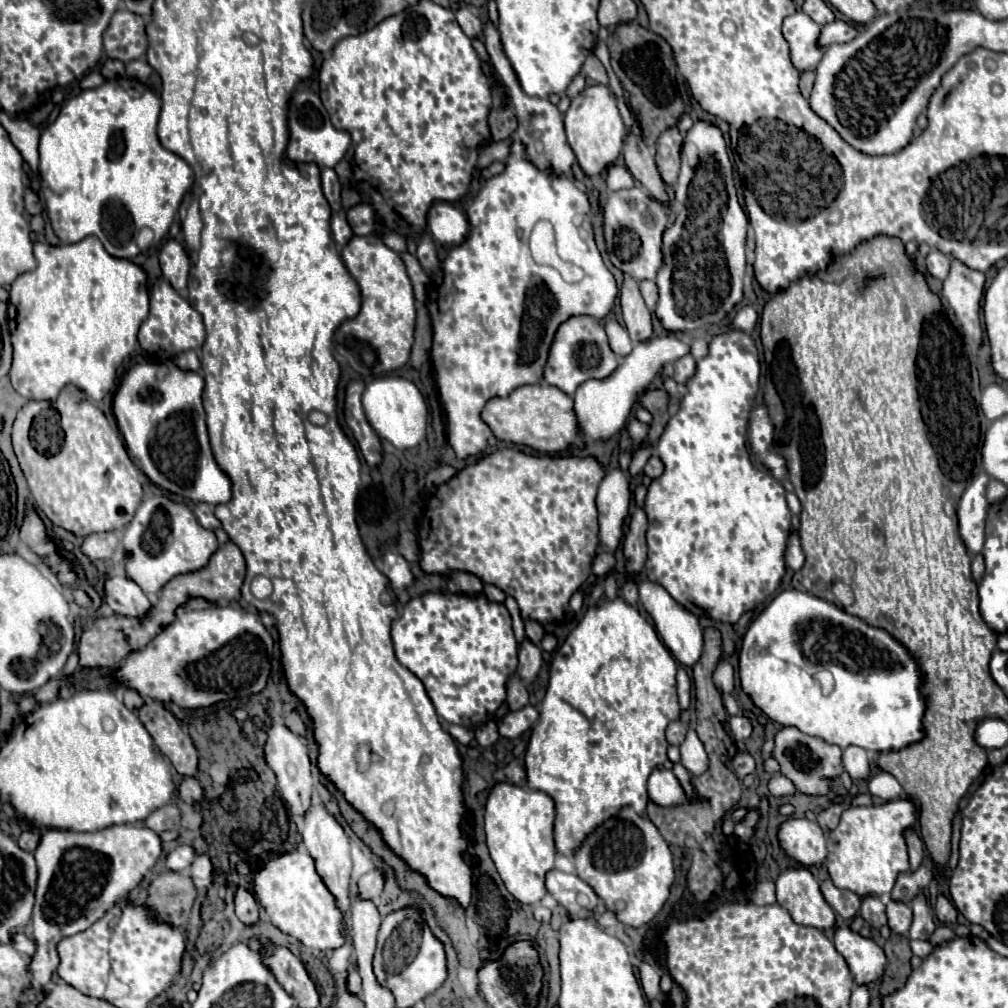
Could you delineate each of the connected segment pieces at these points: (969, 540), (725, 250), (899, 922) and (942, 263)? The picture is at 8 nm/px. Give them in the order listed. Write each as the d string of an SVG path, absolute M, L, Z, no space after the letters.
M978 475L962 493L958 501L958 531L970 555L978 555L984 547L984 513L988 511L986 483L988 475Z
M698 121L686 135L686 143L692 143L696 147L698 159L692 163L688 153L682 151L682 167L678 175L678 183L674 187L674 201L680 205L680 211L676 215L676 221L672 229L668 227L662 237L662 267L656 277L656 285L660 289L660 299L656 305L656 317L660 319L662 327L666 331L696 331L710 323L718 323L742 301L742 281L746 271L746 229L748 229L748 217L738 203L738 195L732 181L732 163L728 159L726 141L722 137L722 131L708 121Z
M890 901L886 905L886 915L888 915L888 927L892 933L898 935L908 935L908 929L912 925L912 909L906 903L900 901Z
M930 251L926 257L926 269L936 279L944 281L944 277L948 275L948 269L950 269L950 257L940 251Z

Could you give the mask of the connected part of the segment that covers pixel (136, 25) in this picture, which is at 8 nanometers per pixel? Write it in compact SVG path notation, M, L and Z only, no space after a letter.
M126 9L116 11L110 27L104 33L104 51L110 59L122 63L142 57L148 49L148 37L144 31L146 23L140 15Z

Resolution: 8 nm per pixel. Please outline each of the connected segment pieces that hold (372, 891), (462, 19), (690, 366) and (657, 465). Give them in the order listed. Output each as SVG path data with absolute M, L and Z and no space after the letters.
M372 869L370 873L366 873L358 879L358 897L366 899L366 901L374 901L380 897L382 887L384 887L382 873L378 869Z
M468 7L458 9L458 11L456 11L456 19L458 19L462 31L464 31L470 39L474 39L474 37L484 39L484 33L482 33L482 21L480 21L476 15L472 15Z
M684 355L680 361L674 363L674 381L676 383L686 383L694 373L696 373L696 361L692 355Z
M650 457L650 459L646 461L646 465L644 465L644 473L646 473L650 479L660 477L662 471L664 471L664 465L662 465L662 461L660 461L658 457Z

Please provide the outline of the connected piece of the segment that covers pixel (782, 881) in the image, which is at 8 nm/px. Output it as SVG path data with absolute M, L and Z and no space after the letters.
M804 867L780 873L776 879L776 897L778 905L788 909L798 925L816 927L820 931L836 925L836 915L822 897L818 881Z

